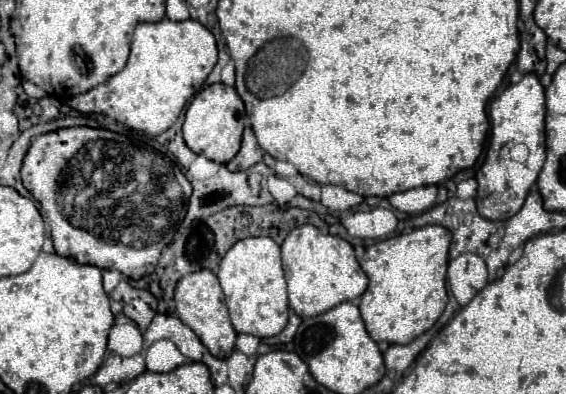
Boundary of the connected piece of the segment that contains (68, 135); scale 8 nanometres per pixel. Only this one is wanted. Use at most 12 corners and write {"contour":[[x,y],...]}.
{"contour":[[125,135],[33,139],[55,251],[139,279],[187,211],[177,163]]}

